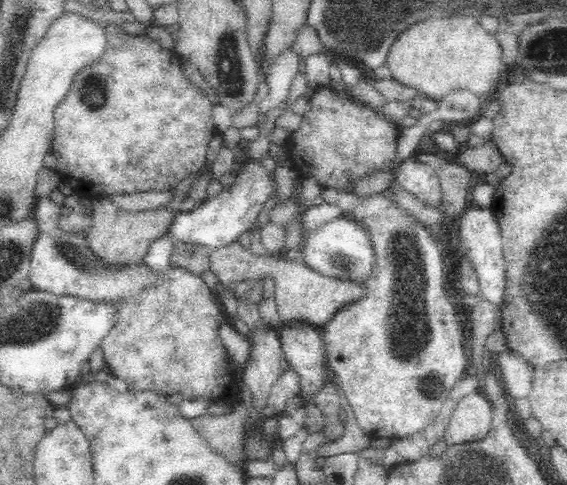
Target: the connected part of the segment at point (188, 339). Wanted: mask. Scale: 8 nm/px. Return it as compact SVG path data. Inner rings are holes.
M49 202L37 206L36 217L42 235L34 245L29 272L32 287L55 294L73 295L96 305L105 305L111 312L111 325L96 349L108 365L114 379L127 383L129 392L148 392L160 396L180 395L185 401L202 401L227 405L229 408L242 403L240 387L243 378L236 374L234 363L222 341L221 329L232 325L232 320L221 301L220 292L210 288L201 276L184 267L172 266L155 269L148 262L111 262L95 254L87 238L84 241L66 241L68 232L55 227L55 217L62 207Z

